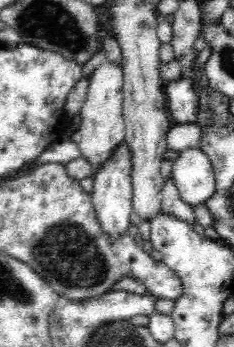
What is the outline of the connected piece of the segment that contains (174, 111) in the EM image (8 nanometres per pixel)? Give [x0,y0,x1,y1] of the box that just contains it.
[164,78,200,124]

